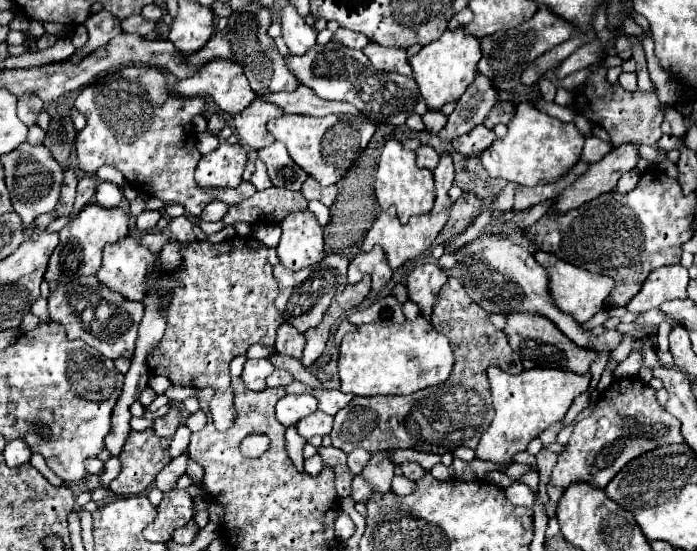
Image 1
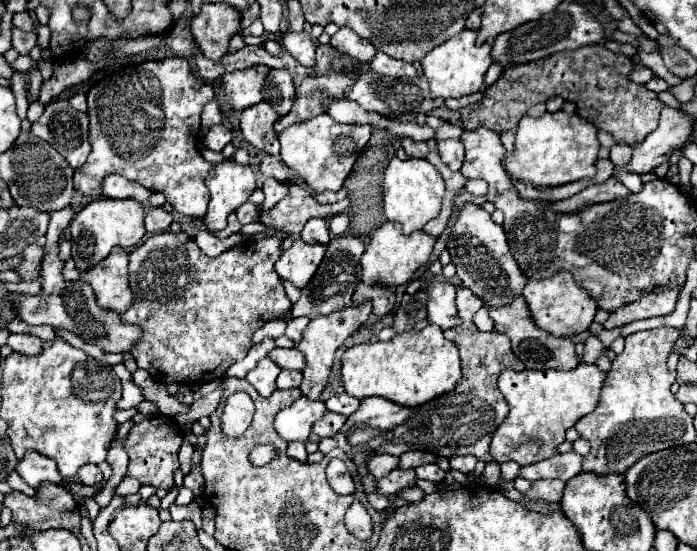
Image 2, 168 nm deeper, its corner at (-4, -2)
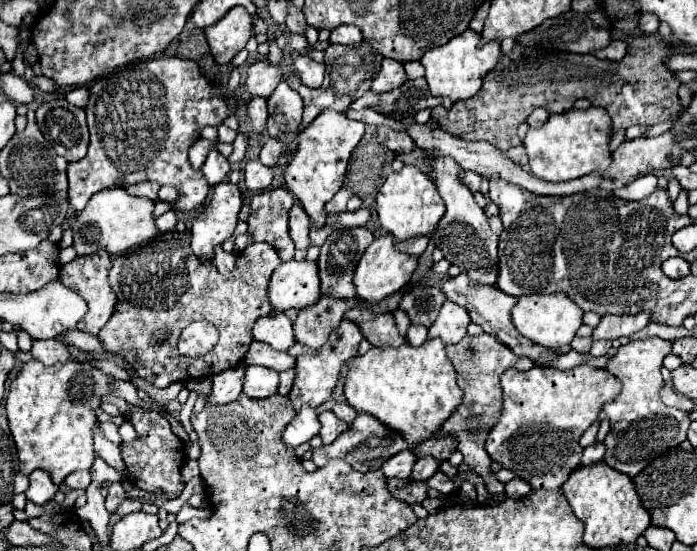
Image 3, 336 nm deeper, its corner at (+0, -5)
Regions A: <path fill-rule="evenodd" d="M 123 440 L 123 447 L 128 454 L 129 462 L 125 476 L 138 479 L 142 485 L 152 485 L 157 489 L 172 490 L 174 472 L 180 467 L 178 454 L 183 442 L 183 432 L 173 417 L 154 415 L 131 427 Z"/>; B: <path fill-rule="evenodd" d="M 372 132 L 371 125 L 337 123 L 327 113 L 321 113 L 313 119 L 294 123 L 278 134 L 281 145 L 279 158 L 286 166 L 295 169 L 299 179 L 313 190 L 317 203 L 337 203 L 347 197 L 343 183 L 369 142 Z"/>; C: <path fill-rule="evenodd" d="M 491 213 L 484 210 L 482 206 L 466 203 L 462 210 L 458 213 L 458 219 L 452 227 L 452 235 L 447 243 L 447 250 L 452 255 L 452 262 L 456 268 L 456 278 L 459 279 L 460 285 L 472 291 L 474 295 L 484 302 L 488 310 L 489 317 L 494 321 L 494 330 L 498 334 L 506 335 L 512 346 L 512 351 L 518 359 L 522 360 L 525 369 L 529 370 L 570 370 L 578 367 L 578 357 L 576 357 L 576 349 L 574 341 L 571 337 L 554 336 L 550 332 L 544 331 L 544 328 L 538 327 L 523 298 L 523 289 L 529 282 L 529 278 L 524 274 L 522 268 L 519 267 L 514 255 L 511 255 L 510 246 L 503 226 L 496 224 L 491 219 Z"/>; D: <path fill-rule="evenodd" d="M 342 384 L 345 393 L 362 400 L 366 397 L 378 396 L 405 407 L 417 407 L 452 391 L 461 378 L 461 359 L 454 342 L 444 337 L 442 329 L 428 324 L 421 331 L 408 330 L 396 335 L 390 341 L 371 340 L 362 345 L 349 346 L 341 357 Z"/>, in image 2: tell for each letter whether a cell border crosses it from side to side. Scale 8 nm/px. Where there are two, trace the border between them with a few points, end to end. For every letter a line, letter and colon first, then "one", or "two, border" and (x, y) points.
A: one
B: two, border (342, 188), (335, 191), (323, 190), (314, 193)
C: two, border (522, 296), (498, 307), (485, 305)
D: one

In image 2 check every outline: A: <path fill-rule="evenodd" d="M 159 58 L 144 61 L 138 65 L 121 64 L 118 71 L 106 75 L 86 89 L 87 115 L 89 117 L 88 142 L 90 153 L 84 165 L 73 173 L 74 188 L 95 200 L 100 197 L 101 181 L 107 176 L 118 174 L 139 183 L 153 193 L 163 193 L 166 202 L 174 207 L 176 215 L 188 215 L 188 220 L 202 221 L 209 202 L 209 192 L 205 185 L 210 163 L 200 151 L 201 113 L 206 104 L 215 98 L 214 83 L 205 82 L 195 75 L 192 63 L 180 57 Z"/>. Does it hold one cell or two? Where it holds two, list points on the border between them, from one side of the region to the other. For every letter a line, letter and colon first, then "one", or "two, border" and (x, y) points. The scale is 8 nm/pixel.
A: one

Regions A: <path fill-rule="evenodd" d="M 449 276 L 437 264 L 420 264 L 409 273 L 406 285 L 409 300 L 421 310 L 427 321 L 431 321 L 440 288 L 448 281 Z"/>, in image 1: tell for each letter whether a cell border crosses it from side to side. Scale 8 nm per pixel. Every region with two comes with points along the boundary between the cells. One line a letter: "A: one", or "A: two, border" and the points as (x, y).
A: one

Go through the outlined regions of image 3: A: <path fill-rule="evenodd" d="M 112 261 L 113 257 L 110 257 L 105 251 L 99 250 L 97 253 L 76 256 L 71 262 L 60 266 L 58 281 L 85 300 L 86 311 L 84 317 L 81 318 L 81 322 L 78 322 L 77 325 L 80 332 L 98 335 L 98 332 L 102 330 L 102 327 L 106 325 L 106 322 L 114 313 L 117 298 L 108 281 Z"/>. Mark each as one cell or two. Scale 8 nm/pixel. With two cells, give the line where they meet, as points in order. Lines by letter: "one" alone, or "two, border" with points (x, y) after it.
A: one

